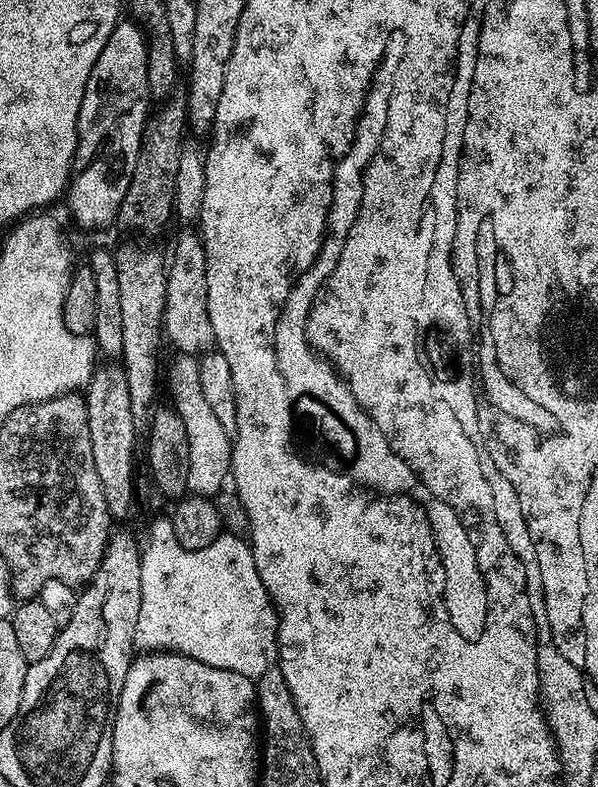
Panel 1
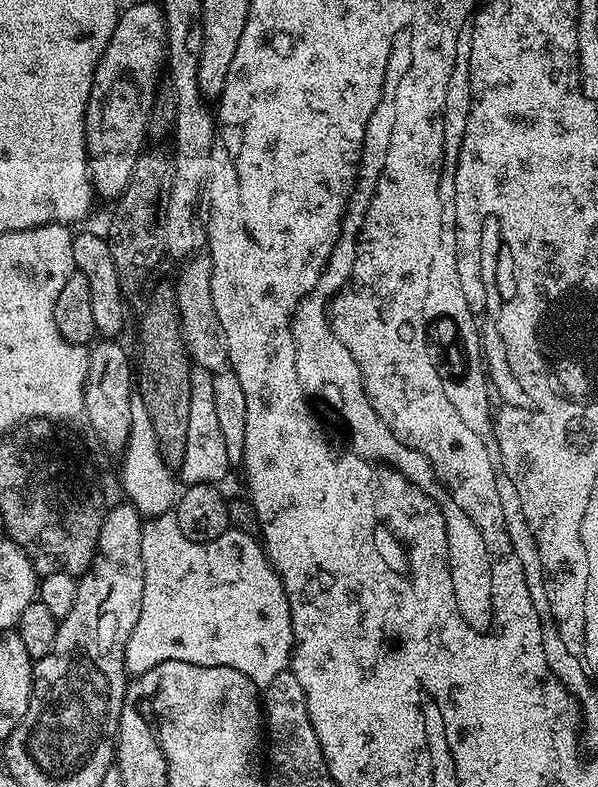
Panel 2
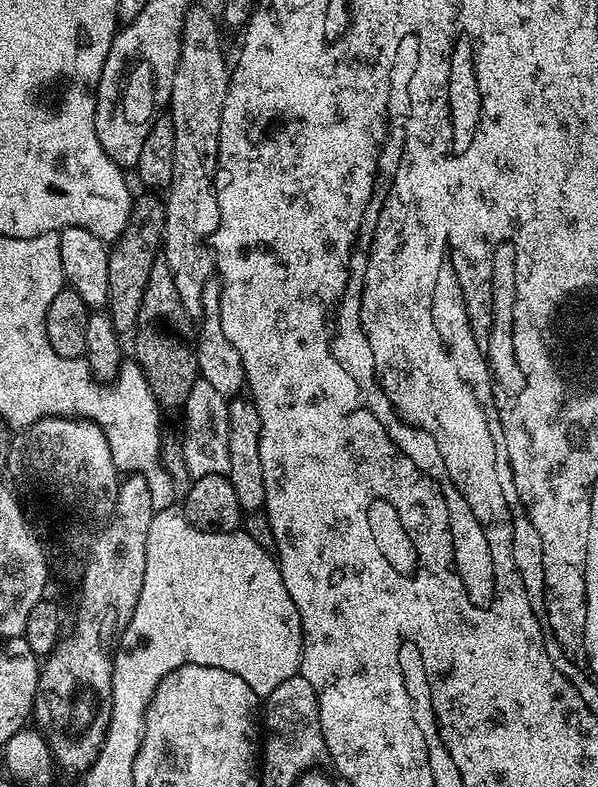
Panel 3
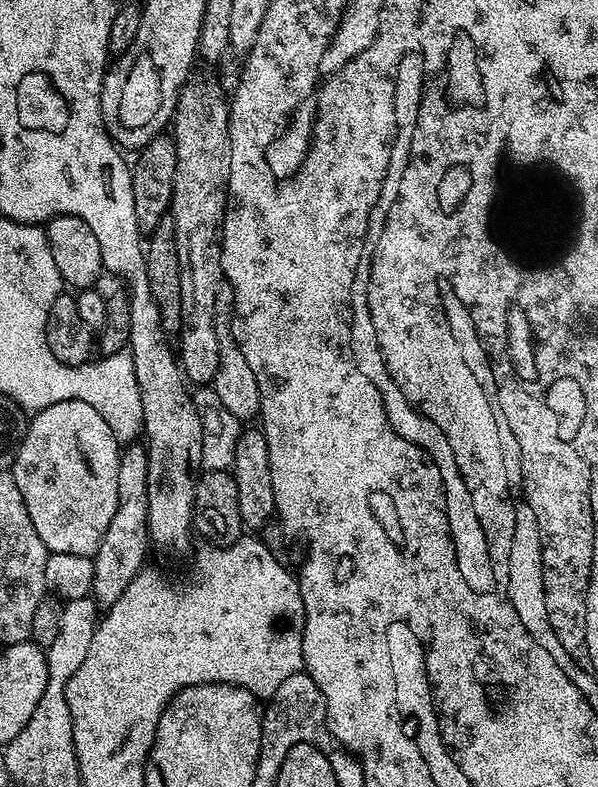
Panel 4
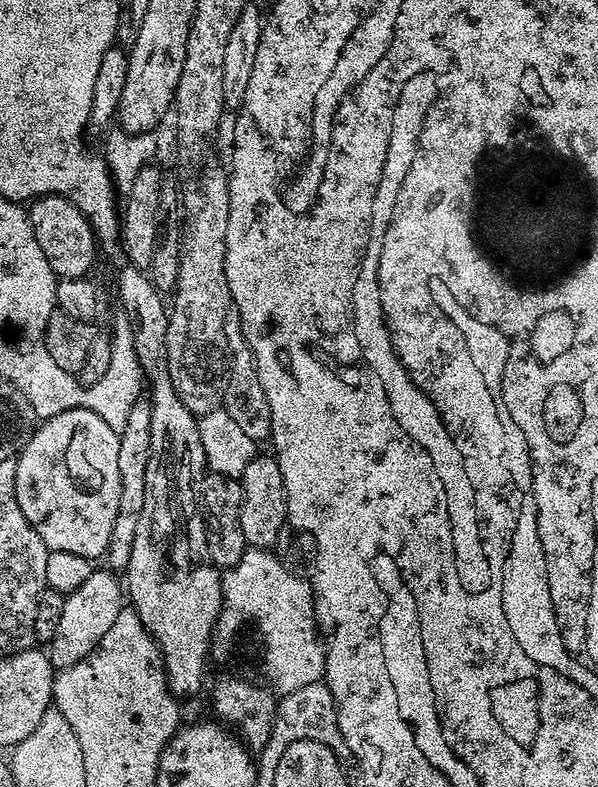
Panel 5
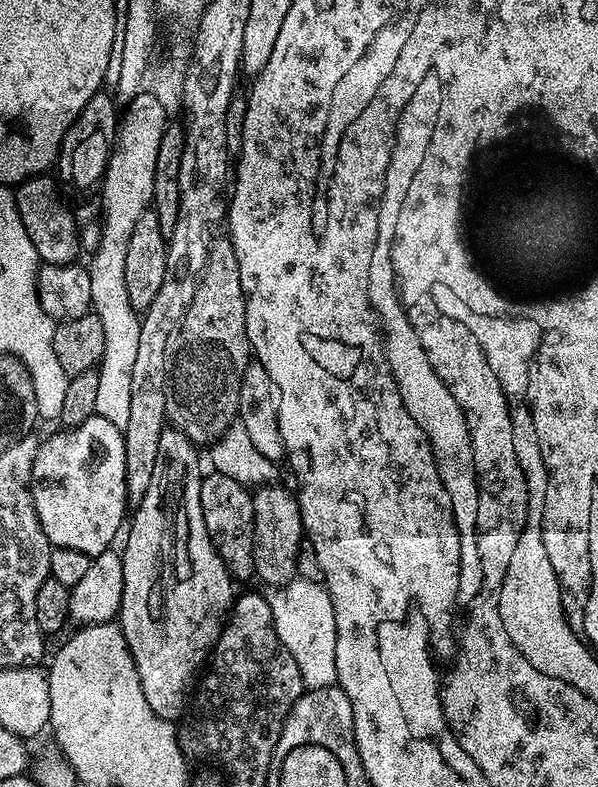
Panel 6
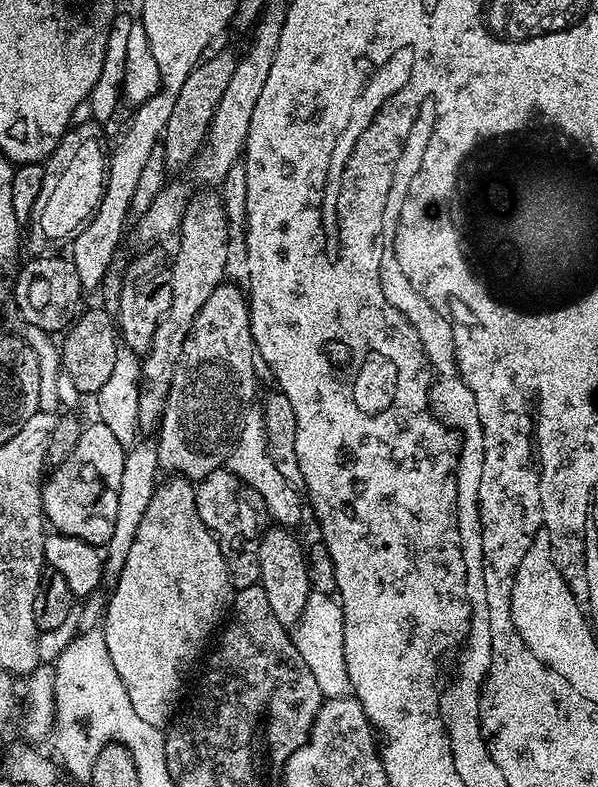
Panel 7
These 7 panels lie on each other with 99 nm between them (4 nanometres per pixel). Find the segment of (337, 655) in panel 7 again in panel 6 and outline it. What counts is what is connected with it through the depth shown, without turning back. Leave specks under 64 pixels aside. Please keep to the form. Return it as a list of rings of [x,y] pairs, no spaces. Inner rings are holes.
[[[302,579],[275,589],[268,596],[268,605],[276,621],[276,633],[286,646],[290,658],[300,667],[305,689],[331,688],[336,684],[334,666],[334,646],[336,645],[336,623],[334,622],[334,602],[323,583]]]

